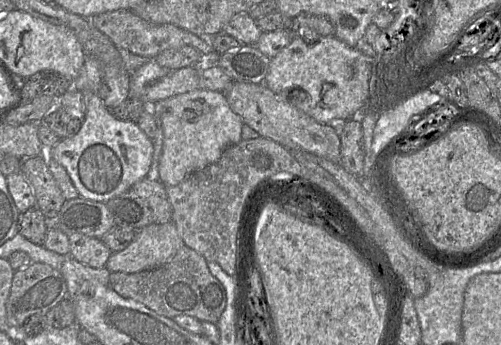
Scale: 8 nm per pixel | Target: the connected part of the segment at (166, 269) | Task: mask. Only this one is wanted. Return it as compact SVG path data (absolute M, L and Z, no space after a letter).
M185 245L160 267L136 273L110 273L109 286L121 297L139 302L170 319L192 316L201 322L216 324L227 302L225 288L210 273L206 259Z

